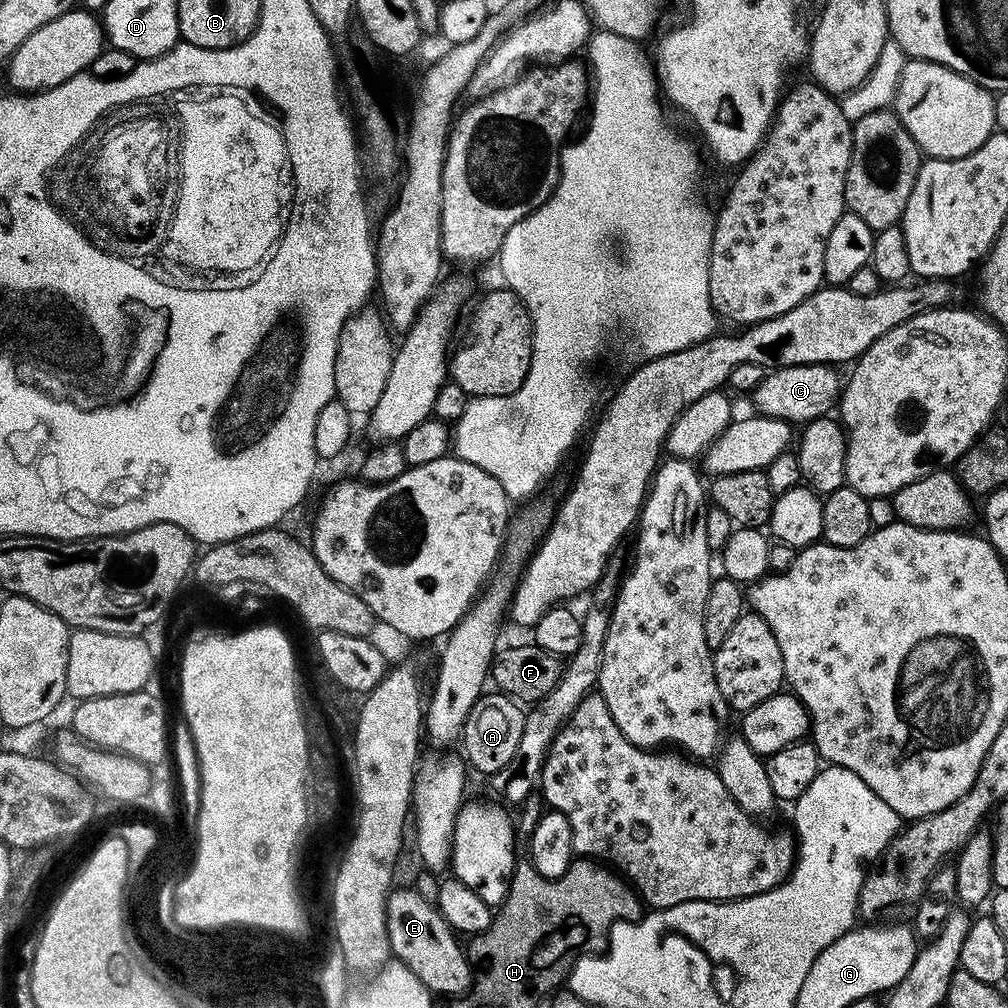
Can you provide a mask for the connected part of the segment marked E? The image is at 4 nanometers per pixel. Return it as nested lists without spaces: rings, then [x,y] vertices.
[[[397,887],[388,894],[388,904],[385,906],[386,930],[389,934],[389,946],[391,955],[401,964],[405,964],[418,978],[418,982],[426,985],[429,992],[440,996],[460,996],[464,991],[471,989],[474,984],[472,965],[468,963],[468,957],[462,944],[459,944],[457,933],[440,917],[440,912],[435,904],[430,904],[420,898],[411,887]]]

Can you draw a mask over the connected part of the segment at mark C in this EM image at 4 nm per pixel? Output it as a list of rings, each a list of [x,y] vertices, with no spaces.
[[[803,364],[771,369],[750,394],[756,403],[755,411],[762,416],[785,420],[793,426],[803,426],[810,420],[829,415],[839,405],[842,395],[842,376],[831,364]]]

